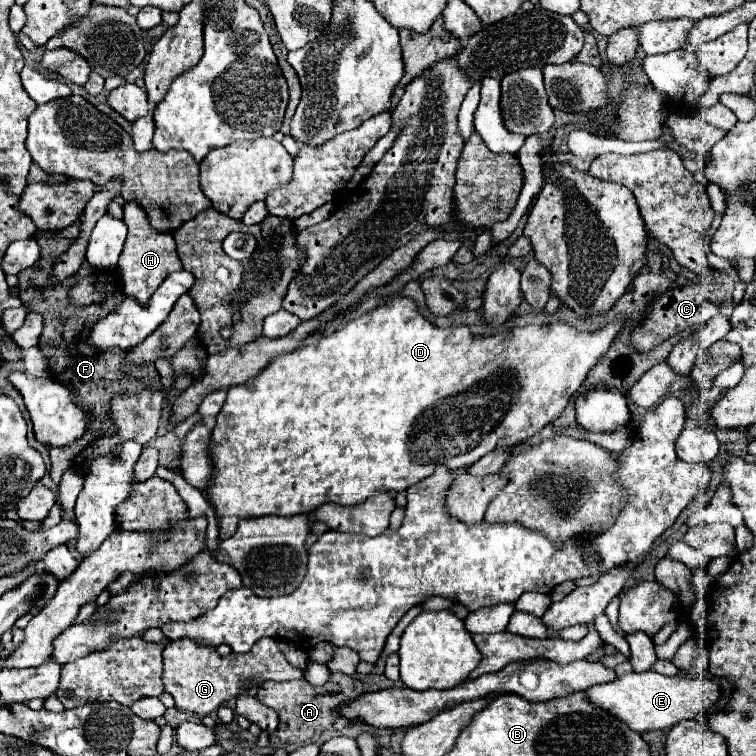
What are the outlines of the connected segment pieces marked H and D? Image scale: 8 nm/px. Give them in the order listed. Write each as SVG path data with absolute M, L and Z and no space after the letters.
M127 202L123 206L123 210L125 210L123 222L127 224L129 234L127 234L127 244L125 244L123 252L121 252L119 266L117 266L119 276L121 276L121 286L123 286L125 296L135 298L139 304L147 304L147 300L161 286L161 282L171 272L181 270L183 266L181 266L179 258L177 258L173 236L167 234L167 232L157 232L151 226L151 220L149 220L147 212L137 202Z
M395 296L391 302L377 306L375 310L367 312L367 314L365 314L365 316L361 316L359 320L349 322L345 328L335 330L333 334L323 334L323 336L319 336L315 344L311 342L311 344L307 344L307 346L297 348L295 352L289 352L289 354L281 354L281 356L277 356L277 358L275 358L267 368L263 368L255 378L247 380L247 382L245 382L245 384L241 384L241 386L231 386L231 388L229 388L229 396L227 396L227 400L225 400L225 404L223 404L221 412L217 414L217 424L215 424L213 434L211 434L211 456L213 456L213 460L215 460L215 480L211 482L209 498L211 498L211 502L213 502L213 506L215 506L215 512L217 512L217 518L219 518L219 538L233 536L233 534L235 534L235 530L237 530L237 522L239 522L239 520L243 520L243 518L259 518L259 516L269 516L269 514L275 514L275 516L309 514L309 512L313 512L317 506L321 506L321 504L325 504L325 502L333 502L333 504L349 506L349 504L357 504L357 502L367 500L367 498L369 498L369 496L373 496L375 492L391 492L391 490L401 492L401 490L407 490L409 486L417 484L419 480L423 480L423 478L431 476L431 474L435 472L437 464L447 464L447 468L451 468L451 470L459 470L459 468L465 468L465 466L469 466L469 464L477 462L483 454L487 454L487 452L495 450L495 446L497 446L497 442L499 442L501 438L505 440L505 444L519 444L519 442L523 442L523 440L527 440L527 438L535 436L543 426L551 424L551 422L553 422L553 420L563 412L563 408L567 406L569 398L571 398L571 396L581 388L581 384L585 382L585 378L587 378L589 370L591 370L591 368L593 368L593 366L595 366L595 364L605 356L605 352L607 352L607 348L611 346L611 342L615 340L615 336L617 336L617 334L625 328L625 324L629 322L625 316L621 316L621 318L613 318L611 322L607 322L603 328L599 328L599 330L595 330L595 332L585 332L585 330L577 330L577 328L575 328L575 326L571 326L569 322L563 322L563 320L561 320L561 322L551 322L551 324L541 324L541 326L527 324L527 326L521 326L521 328L513 328L513 330L507 330L507 332L499 332L499 334L495 334L495 336L475 336L475 334L471 332L469 324L461 324L461 326L447 326L447 328L439 328L439 326L435 326L433 322L429 322L427 318L423 318L417 310L413 310L413 304L417 304L413 298L407 298L407 296Z

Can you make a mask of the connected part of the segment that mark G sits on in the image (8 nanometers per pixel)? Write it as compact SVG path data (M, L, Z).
M261 638L253 644L253 648L245 654L229 654L221 658L215 648L203 648L201 644L195 644L193 640L175 640L165 646L163 650L163 684L165 692L169 692L175 698L175 706L197 714L197 716L207 716L209 712L217 710L223 702L229 698L235 698L239 688L243 686L243 680L255 678L261 682L265 680L275 680L275 682L285 682L285 680L297 680L303 678L303 672L299 668L293 668L275 638Z

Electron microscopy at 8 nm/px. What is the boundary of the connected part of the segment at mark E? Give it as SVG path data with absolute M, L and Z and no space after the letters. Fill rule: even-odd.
M653 670L649 672L629 672L623 676L617 676L611 682L597 684L585 690L585 696L591 704L603 708L605 712L611 712L621 722L625 722L631 730L643 734L647 730L661 730L671 728L679 720L695 718L697 714L707 712L711 704L719 698L719 686L709 680L707 676L663 676Z

